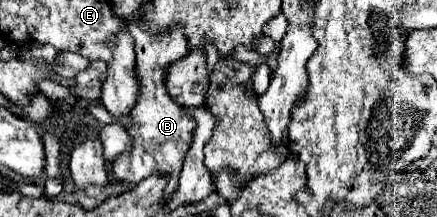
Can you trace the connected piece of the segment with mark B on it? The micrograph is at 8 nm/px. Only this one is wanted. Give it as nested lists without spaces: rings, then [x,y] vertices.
[[[131,22],[127,24],[127,32],[135,38],[135,70],[137,70],[135,78],[139,82],[139,98],[129,112],[129,118],[133,120],[133,126],[127,128],[133,142],[131,152],[127,150],[117,156],[117,160],[113,162],[113,176],[119,182],[141,182],[147,176],[159,172],[167,176],[165,198],[169,198],[177,184],[183,156],[191,146],[195,120],[191,120],[187,110],[169,96],[165,86],[165,76],[171,64],[187,56],[189,42],[183,34],[183,26],[175,26],[163,34],[149,34],[149,32],[143,32],[141,26]]]

